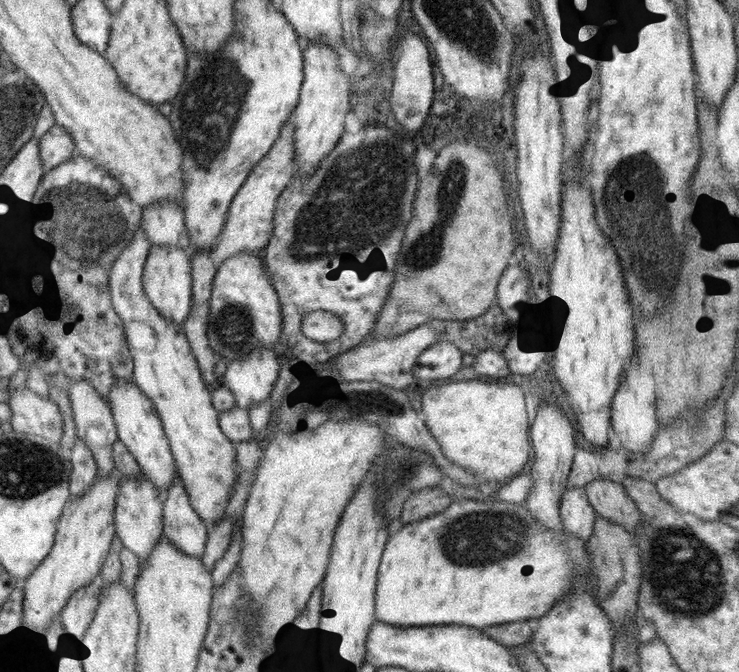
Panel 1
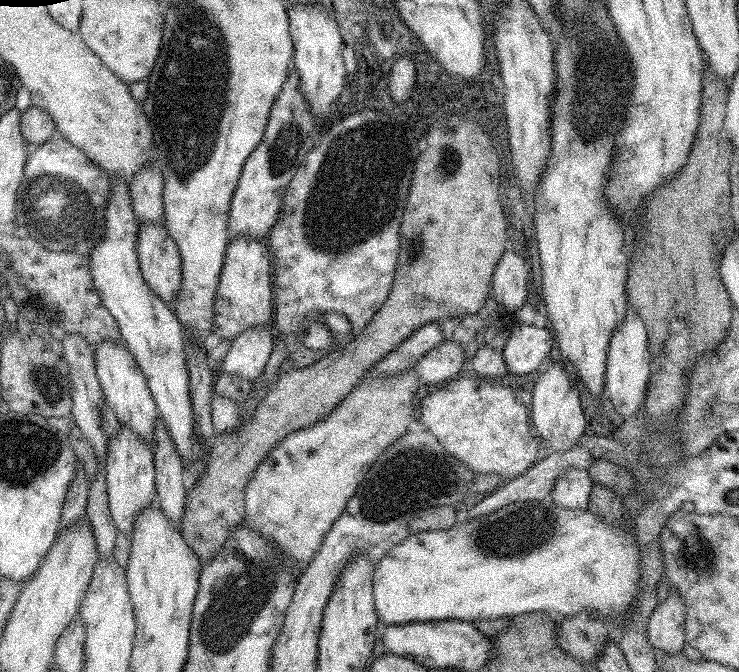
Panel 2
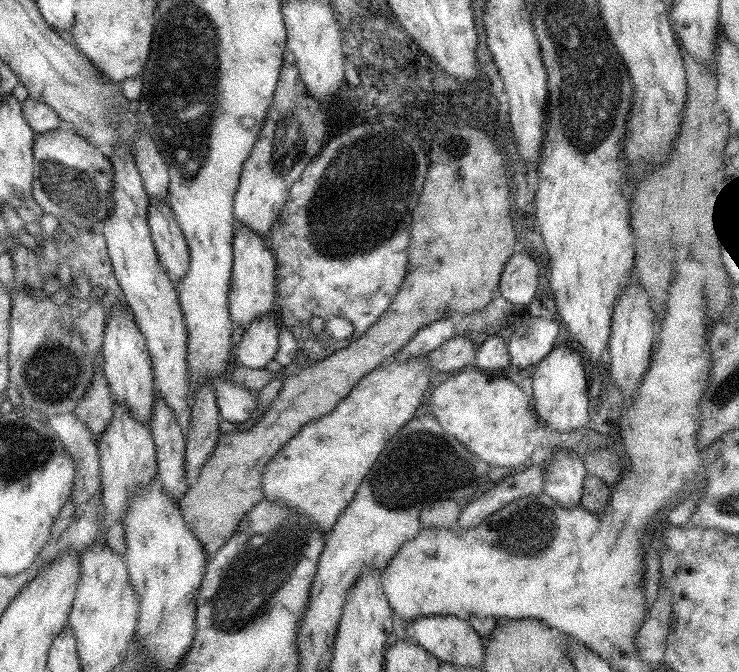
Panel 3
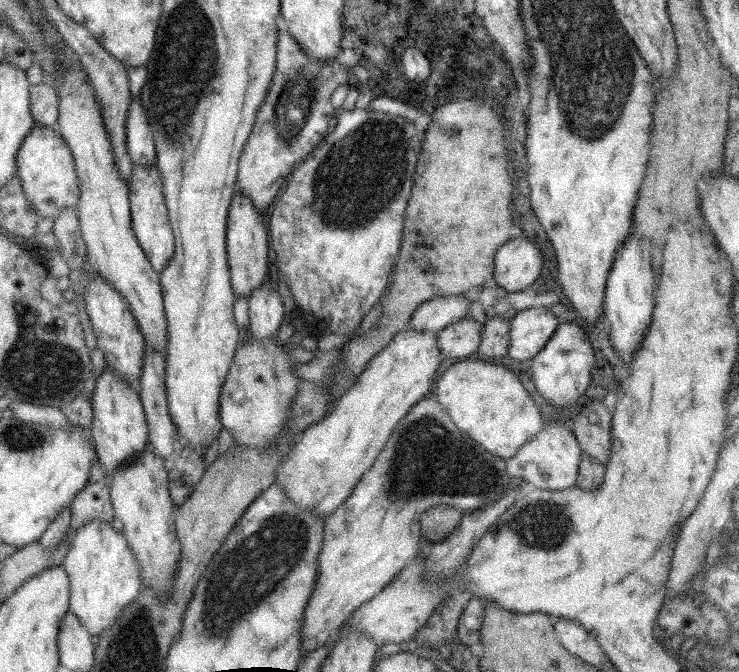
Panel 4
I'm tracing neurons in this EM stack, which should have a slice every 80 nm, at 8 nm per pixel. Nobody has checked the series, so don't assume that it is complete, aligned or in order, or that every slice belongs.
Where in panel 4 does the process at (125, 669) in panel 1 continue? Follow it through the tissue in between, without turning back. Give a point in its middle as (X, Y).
(103, 575)

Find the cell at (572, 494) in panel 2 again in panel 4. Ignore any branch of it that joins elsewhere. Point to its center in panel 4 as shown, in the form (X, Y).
(550, 461)

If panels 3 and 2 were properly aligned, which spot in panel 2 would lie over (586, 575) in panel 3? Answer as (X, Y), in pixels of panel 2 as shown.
(595, 562)

